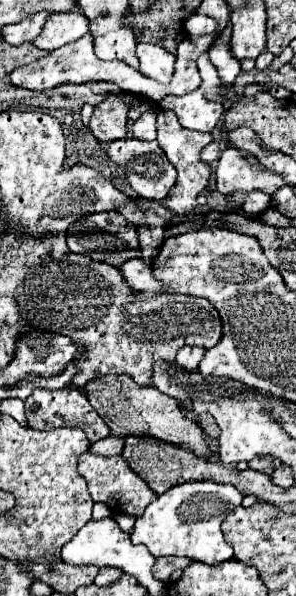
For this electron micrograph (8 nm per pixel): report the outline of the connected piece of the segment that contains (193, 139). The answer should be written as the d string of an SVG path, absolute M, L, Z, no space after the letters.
M161 111L157 115L157 143L161 145L161 149L165 151L167 159L171 161L171 165L177 169L177 183L175 187L169 191L169 197L163 201L165 209L175 217L175 223L181 221L181 217L189 217L189 215L199 215L203 213L203 209L197 209L197 195L207 187L207 181L211 177L211 167L207 163L203 163L199 159L201 149L211 143L211 135L209 133L199 133L199 131L191 131L179 125L177 117L169 111Z

